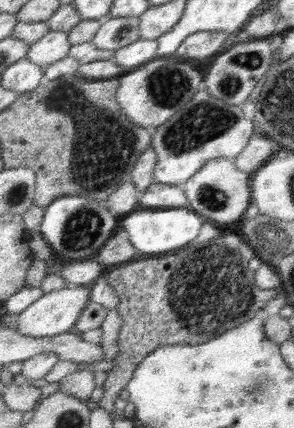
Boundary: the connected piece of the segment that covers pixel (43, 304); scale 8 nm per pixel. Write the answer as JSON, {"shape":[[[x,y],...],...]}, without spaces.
{"shape":[[[74,285],[52,290],[19,314],[17,331],[23,336],[48,337],[73,331],[89,302],[88,286]]]}

